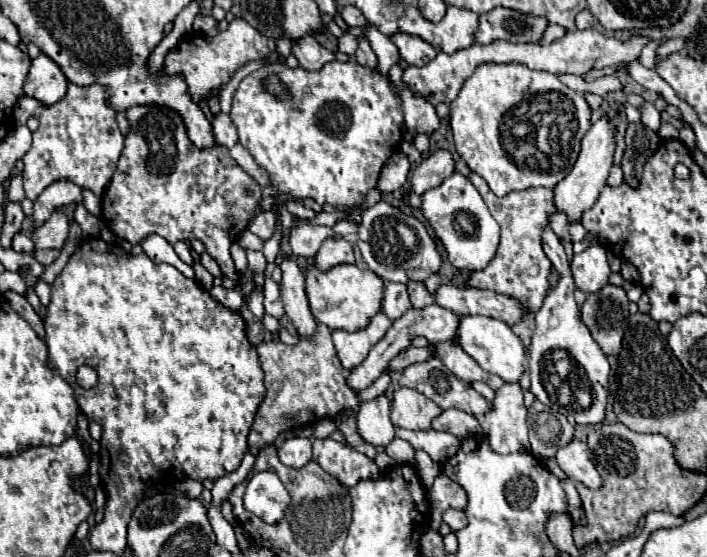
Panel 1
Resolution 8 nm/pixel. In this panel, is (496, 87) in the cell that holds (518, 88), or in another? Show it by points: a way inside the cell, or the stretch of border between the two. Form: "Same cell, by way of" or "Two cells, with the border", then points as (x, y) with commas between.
Same cell, by way of (510, 97)

